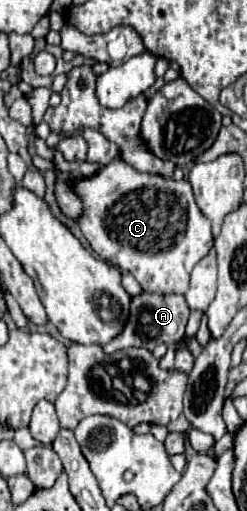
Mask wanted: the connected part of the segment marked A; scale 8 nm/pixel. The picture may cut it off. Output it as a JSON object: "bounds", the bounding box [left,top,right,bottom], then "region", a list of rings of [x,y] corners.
{"bounds":[103,291,189,353],"region":[[[143,291],[141,295],[131,299],[131,309],[129,309],[129,319],[125,323],[125,331],[121,331],[121,335],[117,335],[117,339],[107,343],[103,347],[103,351],[115,353],[119,349],[127,349],[127,347],[145,347],[145,349],[153,351],[159,343],[171,345],[185,335],[187,317],[189,317],[189,305],[185,303],[183,295],[153,295],[153,293]]]}

